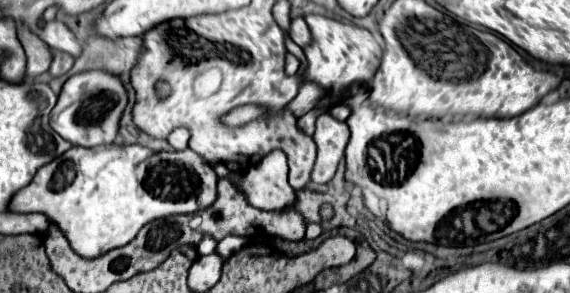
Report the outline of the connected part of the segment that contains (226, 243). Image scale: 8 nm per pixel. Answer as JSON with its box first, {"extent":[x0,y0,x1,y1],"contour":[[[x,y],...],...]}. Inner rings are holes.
{"extent":[216,236,246,260],"contour":[[[228,236],[228,238],[222,240],[222,250],[216,250],[216,254],[226,260],[226,258],[230,258],[234,252],[238,252],[244,244],[246,244],[246,238],[244,238],[244,236]]]}

